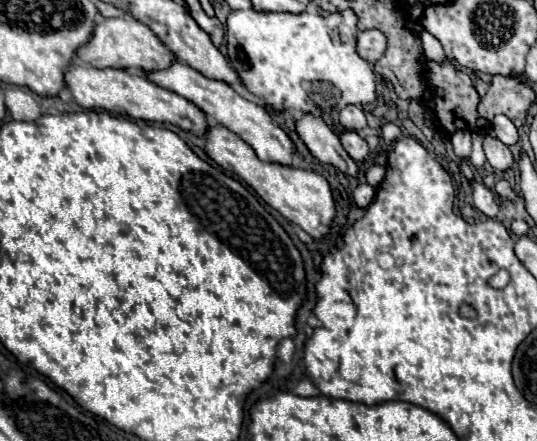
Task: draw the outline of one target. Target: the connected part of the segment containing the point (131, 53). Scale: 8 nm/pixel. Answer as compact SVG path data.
M132 16L108 18L104 22L100 22L92 34L92 40L78 50L78 58L92 64L94 68L120 68L120 70L140 70L140 72L166 70L178 60L170 48L164 48L164 44L160 44L160 40L156 40L156 34L146 24L140 24L140 20L132 20Z

